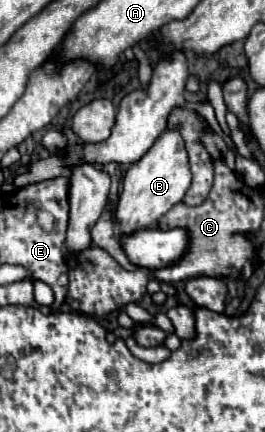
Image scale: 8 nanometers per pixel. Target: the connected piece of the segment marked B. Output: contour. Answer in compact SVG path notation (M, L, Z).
M167 127L157 137L153 147L137 163L133 163L123 177L123 193L119 197L115 213L121 233L133 233L137 229L155 225L159 217L163 217L169 209L173 209L177 203L183 201L189 185L191 185L191 167L187 149L183 145L183 137L179 129Z

